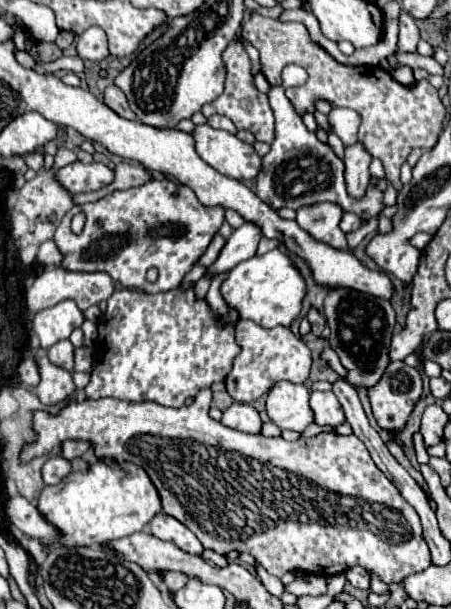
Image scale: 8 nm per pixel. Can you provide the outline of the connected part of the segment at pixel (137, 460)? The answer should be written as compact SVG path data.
M204 388L190 406L182 408L168 408L156 402L102 398L98 402L84 400L68 404L58 416L36 412L34 430L38 442L22 450L22 460L28 462L34 456L48 454L66 440L88 440L98 458L142 466L150 474L154 486L158 486L164 512L188 526L204 548L224 556L230 550L248 552L278 578L294 568L308 574L334 576L358 564L368 572L376 572L386 584L392 584L402 582L406 576L422 572L432 564L416 510L402 498L398 488L378 470L378 466L374 466L364 442L358 442L354 434L340 436L330 432L314 438L300 438L296 442L266 438L262 434L244 434L212 420L208 416L210 402L212 390Z

